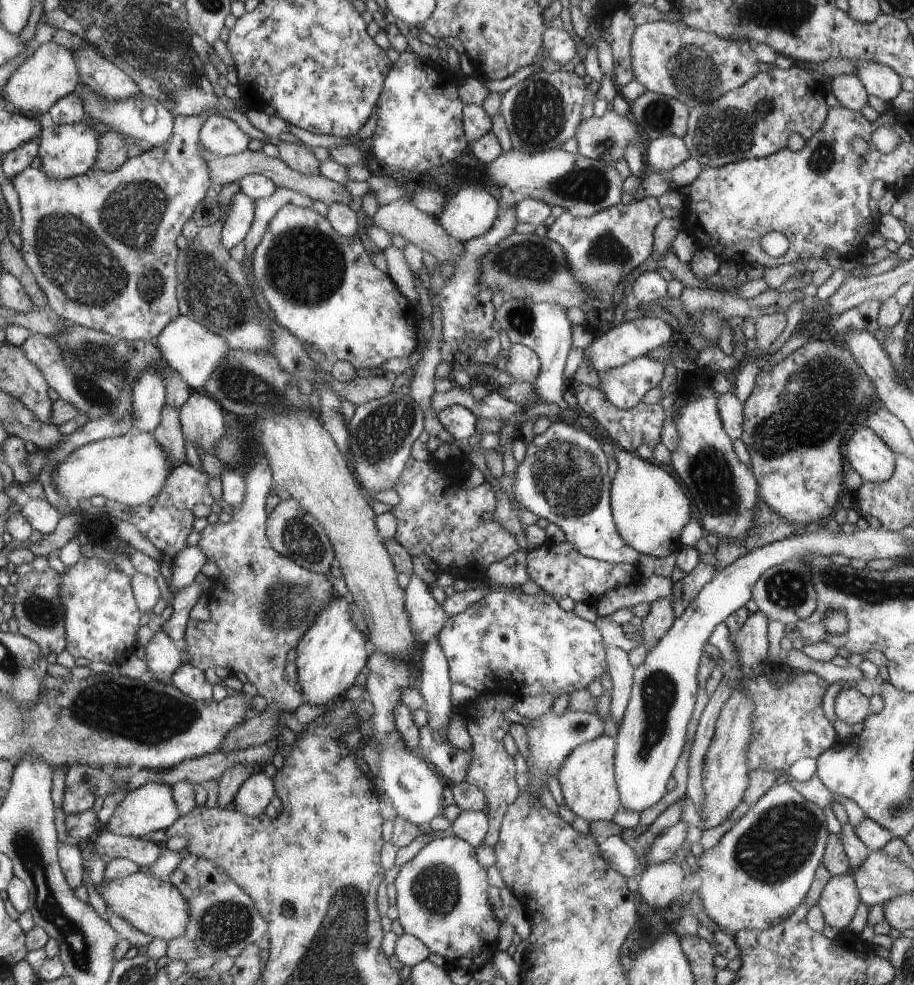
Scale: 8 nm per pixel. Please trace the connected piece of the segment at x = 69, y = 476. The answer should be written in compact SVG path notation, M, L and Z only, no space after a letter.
M132 430L120 437L100 439L82 445L71 452L63 463L55 466L55 471L51 474L51 485L74 504L80 502L80 499L90 499L92 496L100 495L133 507L158 495L167 483L167 476L171 472L167 453L155 443L151 433Z

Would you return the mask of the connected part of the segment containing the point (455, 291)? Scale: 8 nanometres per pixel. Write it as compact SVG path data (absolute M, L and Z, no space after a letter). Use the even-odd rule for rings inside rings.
M516 203L500 213L500 220L496 221L496 226L486 235L464 243L464 252L454 265L454 277L440 290L439 306L444 337L440 354L452 367L457 361L462 366L484 363L495 367L495 358L501 353L499 332L492 329L492 321L495 318L495 308L492 305L494 291L479 282L479 268L483 256L487 255L492 247L510 237L514 227L520 223L516 220L515 206Z

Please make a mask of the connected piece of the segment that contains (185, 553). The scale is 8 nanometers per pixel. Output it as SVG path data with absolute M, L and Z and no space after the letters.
M196 545L186 547L172 558L172 576L170 576L172 581L167 582L167 584L177 588L187 587L196 580L198 572L201 571L206 561L208 561L206 554Z

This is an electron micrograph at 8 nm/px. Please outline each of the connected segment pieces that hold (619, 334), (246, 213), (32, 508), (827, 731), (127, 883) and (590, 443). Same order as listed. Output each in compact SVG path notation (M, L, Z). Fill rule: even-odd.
M640 316L631 322L622 322L605 333L594 336L592 343L583 350L583 360L588 362L597 372L621 367L636 357L647 355L650 350L666 344L670 338L677 338L671 326L661 319Z
M238 191L231 198L231 207L222 225L221 241L226 250L244 240L254 222L255 200Z
M27 494L17 499L21 508L19 510L30 522L34 530L40 534L52 534L61 519L61 512L53 507L47 500L32 499Z
M802 671L788 683L776 685L765 674L750 679L745 693L754 701L752 715L752 742L747 754L750 770L788 772L800 758L818 758L827 748L835 746L838 734L822 711L822 697L828 684L812 671Z
M138 871L123 879L104 877L97 892L106 906L110 906L114 914L154 939L169 941L184 935L187 931L187 924L190 923L190 912L183 894L168 881L161 881L148 872Z
M553 419L550 428L527 444L524 460L515 471L513 498L522 509L559 526L566 540L584 556L616 564L636 563L640 556L614 526L608 456L579 424Z

